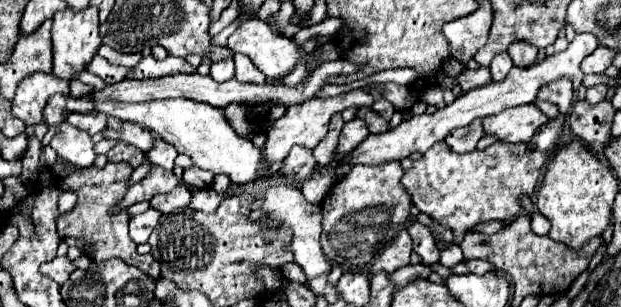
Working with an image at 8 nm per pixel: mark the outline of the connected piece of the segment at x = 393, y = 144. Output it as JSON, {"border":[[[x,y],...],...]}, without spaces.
{"border":[[[576,34],[576,38],[570,42],[570,46],[564,52],[560,52],[560,54],[546,56],[542,62],[534,62],[528,68],[512,66],[512,70],[508,72],[508,76],[502,82],[490,82],[488,86],[474,88],[474,90],[466,92],[464,96],[456,98],[454,104],[450,104],[450,106],[446,106],[442,110],[436,110],[434,114],[426,112],[426,114],[420,114],[420,116],[412,116],[410,120],[402,122],[394,130],[388,130],[388,132],[382,132],[382,134],[370,134],[356,150],[352,150],[350,154],[346,154],[340,160],[340,166],[336,170],[336,178],[344,178],[350,172],[350,168],[356,166],[356,164],[370,164],[370,166],[374,166],[374,164],[386,164],[390,160],[400,162],[402,158],[408,158],[414,152],[426,152],[432,144],[442,142],[450,134],[450,130],[460,128],[460,126],[468,126],[474,118],[484,118],[484,116],[496,114],[496,112],[506,110],[506,108],[514,108],[514,106],[520,106],[520,104],[534,102],[540,86],[550,82],[550,80],[556,80],[556,78],[562,78],[562,76],[570,76],[573,89],[578,90],[582,84],[582,76],[584,76],[582,70],[580,70],[580,62],[588,54],[592,54],[596,50],[596,46],[598,46],[596,36],[592,36],[592,34]]]}

